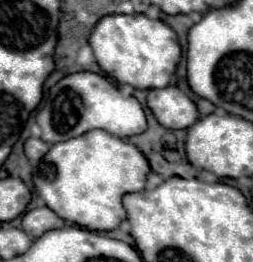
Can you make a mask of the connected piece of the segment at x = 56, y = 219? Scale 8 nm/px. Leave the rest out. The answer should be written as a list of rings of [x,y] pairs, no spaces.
[[[37,207],[23,215],[23,231],[33,239],[41,237],[45,231],[61,227],[65,227],[65,221],[59,215],[55,215],[49,207]]]

